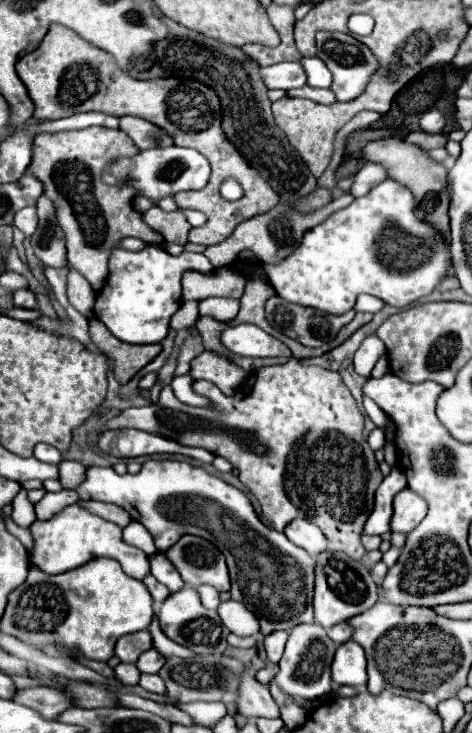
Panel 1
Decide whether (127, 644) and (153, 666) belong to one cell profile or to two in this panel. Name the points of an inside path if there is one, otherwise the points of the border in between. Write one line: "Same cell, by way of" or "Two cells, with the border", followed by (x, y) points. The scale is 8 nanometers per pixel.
Two cells, with the border (136, 664), (137, 660), (140, 658), (140, 655), (142, 653), (145, 653), (146, 651), (149, 651), (153, 648)

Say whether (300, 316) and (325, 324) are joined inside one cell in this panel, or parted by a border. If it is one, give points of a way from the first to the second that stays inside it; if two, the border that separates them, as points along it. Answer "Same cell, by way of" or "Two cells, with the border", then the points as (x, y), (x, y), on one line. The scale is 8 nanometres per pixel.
Same cell, by way of (311, 320)

